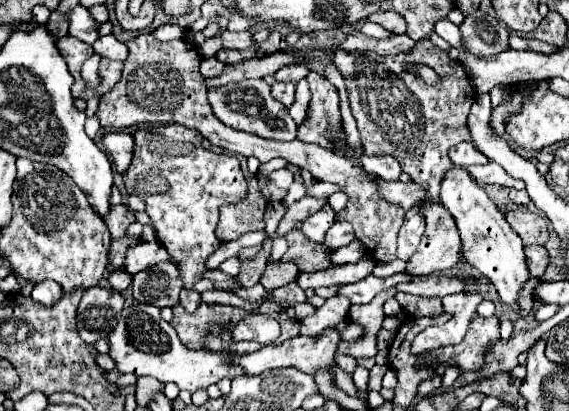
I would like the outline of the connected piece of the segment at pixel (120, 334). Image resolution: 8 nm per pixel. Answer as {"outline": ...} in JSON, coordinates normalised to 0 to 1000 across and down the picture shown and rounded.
{"outline":[[[257,737],[218,747],[214,776],[207,776],[207,796],[197,815],[190,815],[190,830],[193,869],[204,878],[211,908],[264,912],[281,922],[285,932],[309,932],[316,946],[327,946],[334,956],[362,946],[366,937],[383,932],[394,917],[415,922],[432,912],[432,903],[411,883],[408,859],[376,859],[366,849],[334,854],[320,844],[306,796],[281,771],[281,752]]]}

